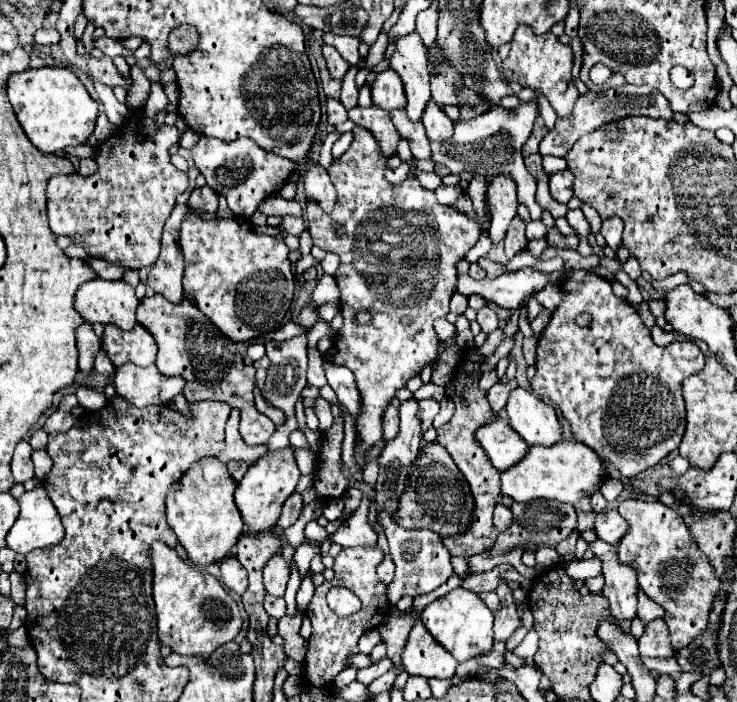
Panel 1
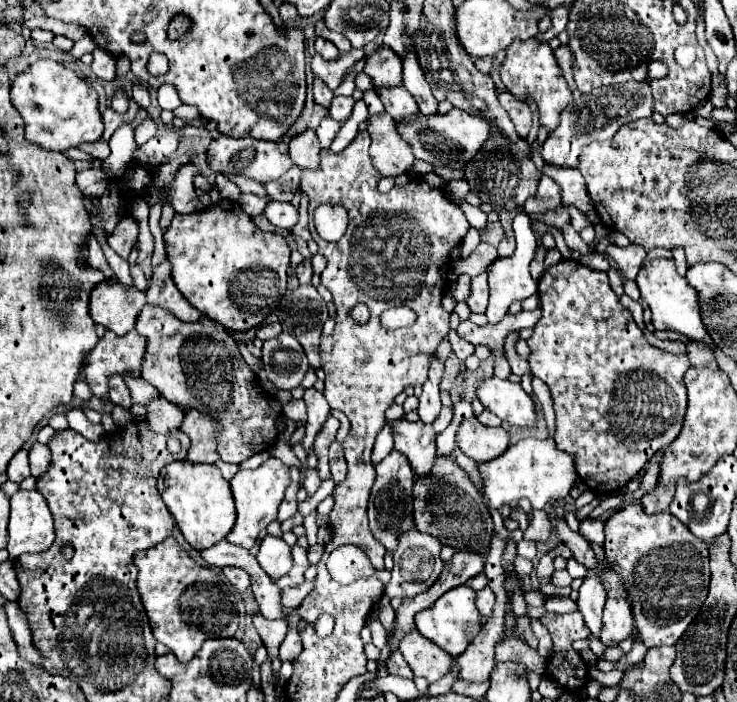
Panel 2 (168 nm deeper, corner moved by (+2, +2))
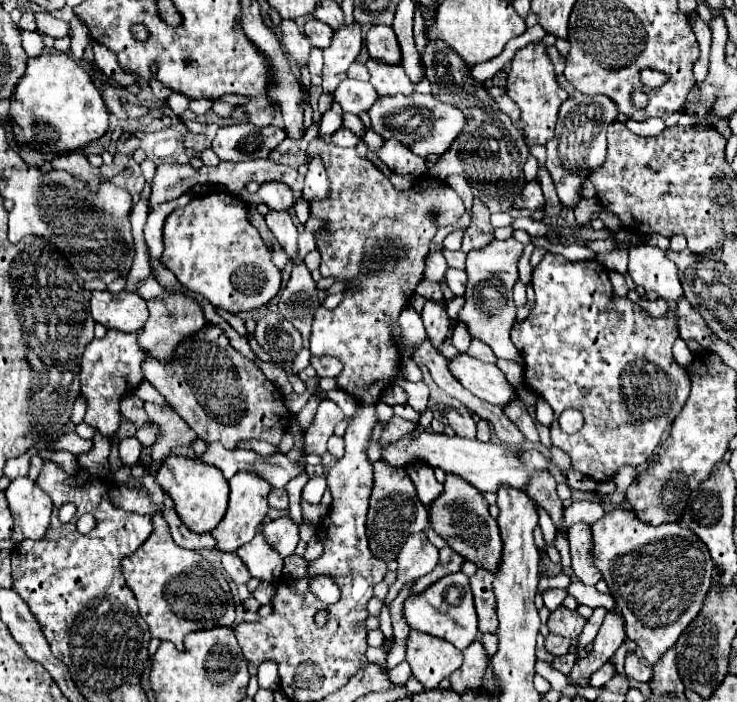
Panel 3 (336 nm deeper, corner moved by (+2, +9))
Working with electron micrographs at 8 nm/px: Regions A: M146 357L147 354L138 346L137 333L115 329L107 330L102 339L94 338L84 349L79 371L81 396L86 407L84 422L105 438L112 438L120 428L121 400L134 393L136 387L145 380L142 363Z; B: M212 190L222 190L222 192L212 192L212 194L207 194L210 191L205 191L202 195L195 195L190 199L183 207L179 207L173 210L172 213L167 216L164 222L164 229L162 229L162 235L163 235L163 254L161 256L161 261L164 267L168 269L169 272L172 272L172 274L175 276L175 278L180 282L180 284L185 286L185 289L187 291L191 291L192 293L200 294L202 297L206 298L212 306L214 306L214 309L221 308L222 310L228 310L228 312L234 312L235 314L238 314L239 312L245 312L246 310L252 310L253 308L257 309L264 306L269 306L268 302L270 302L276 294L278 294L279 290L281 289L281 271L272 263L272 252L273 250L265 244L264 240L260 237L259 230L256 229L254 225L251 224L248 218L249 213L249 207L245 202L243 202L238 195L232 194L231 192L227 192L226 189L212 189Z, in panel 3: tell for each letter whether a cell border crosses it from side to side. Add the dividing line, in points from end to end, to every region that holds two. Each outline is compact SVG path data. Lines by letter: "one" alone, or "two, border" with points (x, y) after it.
A: one
B: one

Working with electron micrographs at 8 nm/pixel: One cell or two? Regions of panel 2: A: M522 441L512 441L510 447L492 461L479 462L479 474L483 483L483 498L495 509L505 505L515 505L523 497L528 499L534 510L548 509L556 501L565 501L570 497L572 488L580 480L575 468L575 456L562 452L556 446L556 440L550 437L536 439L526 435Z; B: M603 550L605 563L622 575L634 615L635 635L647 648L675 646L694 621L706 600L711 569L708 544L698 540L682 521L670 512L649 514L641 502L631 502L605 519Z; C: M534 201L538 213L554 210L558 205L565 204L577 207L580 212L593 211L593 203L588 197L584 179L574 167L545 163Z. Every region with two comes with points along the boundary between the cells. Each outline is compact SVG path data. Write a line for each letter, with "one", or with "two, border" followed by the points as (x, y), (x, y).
A: one
B: one
C: two, border (542, 173), (549, 176), (561, 189), (562, 204)

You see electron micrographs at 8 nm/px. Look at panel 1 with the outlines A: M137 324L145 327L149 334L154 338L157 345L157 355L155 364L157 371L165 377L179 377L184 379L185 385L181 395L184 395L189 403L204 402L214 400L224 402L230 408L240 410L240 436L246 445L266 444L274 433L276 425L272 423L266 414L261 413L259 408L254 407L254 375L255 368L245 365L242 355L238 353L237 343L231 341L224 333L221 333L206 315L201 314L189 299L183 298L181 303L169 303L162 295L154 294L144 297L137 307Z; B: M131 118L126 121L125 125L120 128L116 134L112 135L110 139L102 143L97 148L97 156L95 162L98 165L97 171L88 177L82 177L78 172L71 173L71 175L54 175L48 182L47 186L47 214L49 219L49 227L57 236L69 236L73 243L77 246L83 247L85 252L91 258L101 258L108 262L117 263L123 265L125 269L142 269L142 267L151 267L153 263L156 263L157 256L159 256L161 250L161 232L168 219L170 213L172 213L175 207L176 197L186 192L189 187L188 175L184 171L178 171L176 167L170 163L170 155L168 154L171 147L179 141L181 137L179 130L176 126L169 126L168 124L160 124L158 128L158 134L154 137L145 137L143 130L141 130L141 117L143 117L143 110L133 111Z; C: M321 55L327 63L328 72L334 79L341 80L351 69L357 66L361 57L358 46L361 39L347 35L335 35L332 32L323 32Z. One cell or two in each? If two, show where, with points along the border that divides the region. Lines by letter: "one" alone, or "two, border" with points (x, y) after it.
A: one
B: one
C: two, border (323, 44), (331, 44), (351, 65)

